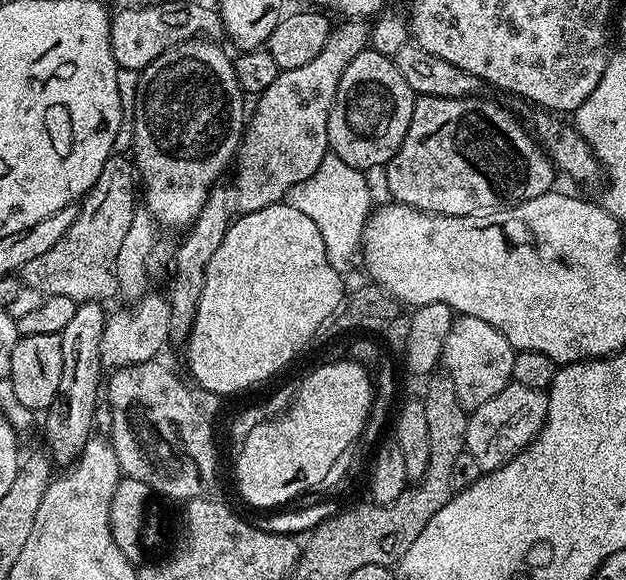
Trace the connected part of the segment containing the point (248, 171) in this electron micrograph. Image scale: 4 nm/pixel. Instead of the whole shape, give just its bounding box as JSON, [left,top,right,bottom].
[233,20,368,213]

